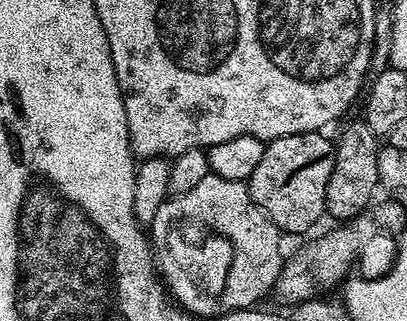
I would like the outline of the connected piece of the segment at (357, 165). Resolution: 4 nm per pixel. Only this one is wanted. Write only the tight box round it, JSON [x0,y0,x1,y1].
[324,118,381,222]

